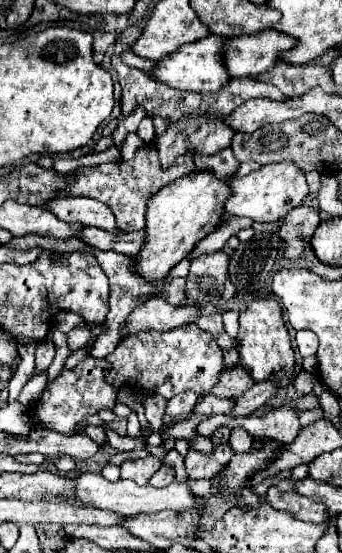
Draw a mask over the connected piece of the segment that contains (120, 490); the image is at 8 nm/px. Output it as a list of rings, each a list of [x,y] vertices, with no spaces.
[[[84,472],[80,474],[78,478],[74,478],[76,482],[76,496],[94,506],[94,508],[100,508],[100,510],[112,510],[112,512],[120,512],[124,516],[132,516],[132,514],[138,514],[138,512],[162,512],[162,510],[172,510],[172,512],[188,512],[188,510],[194,510],[198,504],[202,504],[204,500],[200,496],[194,496],[190,486],[188,484],[182,484],[182,482],[172,482],[170,486],[164,486],[164,488],[154,488],[150,484],[146,486],[138,486],[134,484],[132,480],[118,480],[118,482],[110,482],[106,480],[104,476],[100,474],[90,474],[90,472]]]

